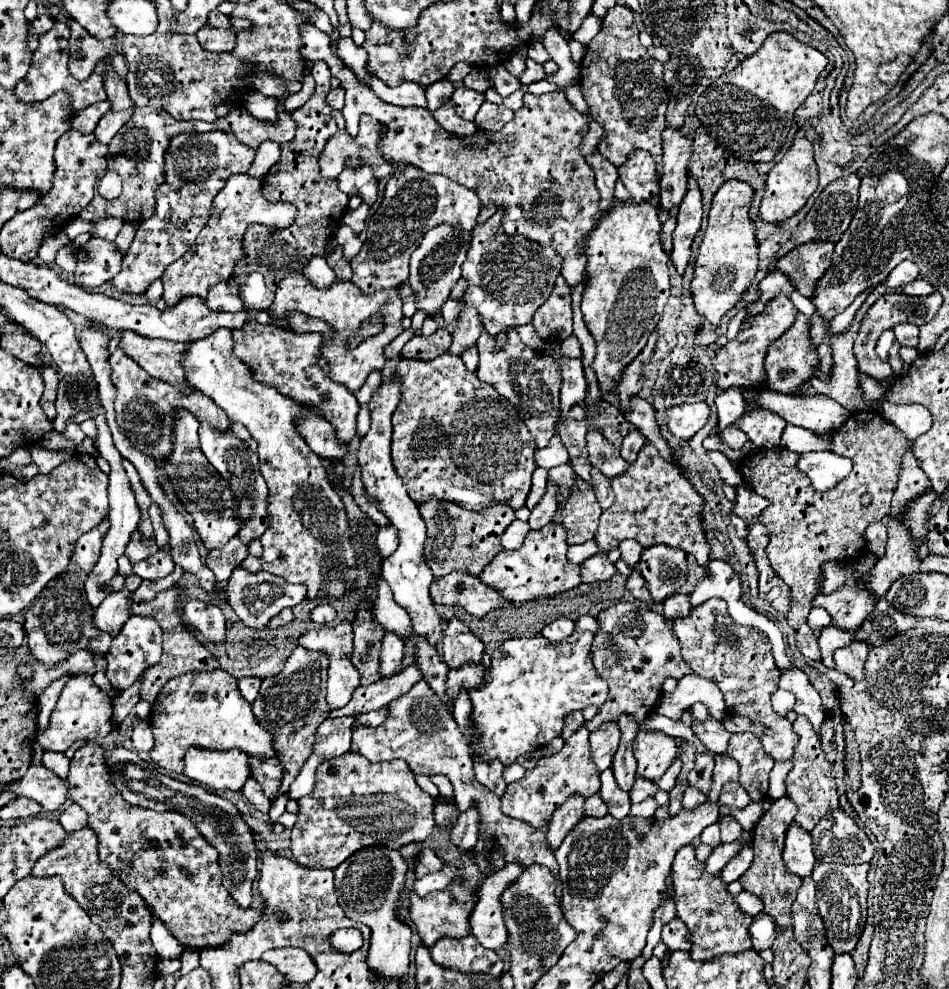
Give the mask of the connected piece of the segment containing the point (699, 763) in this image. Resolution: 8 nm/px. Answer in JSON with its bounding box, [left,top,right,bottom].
[687,754,713,794]

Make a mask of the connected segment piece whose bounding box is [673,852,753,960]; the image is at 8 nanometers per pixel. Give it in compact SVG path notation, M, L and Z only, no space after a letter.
M677 852L673 862L675 904L677 904L677 916L693 932L689 956L693 960L711 960L721 954L737 954L737 952L751 950L753 946L749 938L749 924L753 918L741 912L733 896L727 892L727 884L719 878L719 874L715 876L705 874L705 864L701 862L689 862L685 870L681 866L681 874L683 872L687 872L687 876L685 880L679 880L679 852Z

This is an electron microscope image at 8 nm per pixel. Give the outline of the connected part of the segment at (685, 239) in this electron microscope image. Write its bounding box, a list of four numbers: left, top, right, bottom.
[671,176,703,274]

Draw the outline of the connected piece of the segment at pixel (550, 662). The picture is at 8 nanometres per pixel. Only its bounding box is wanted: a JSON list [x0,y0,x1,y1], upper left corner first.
[467,616,607,766]

